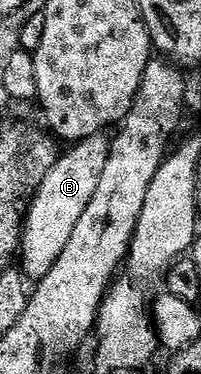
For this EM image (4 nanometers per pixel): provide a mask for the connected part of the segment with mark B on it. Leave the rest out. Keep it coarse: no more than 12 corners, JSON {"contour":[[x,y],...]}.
{"contour":[[111,140],[72,143],[31,197],[21,272],[43,280],[97,194]]}

